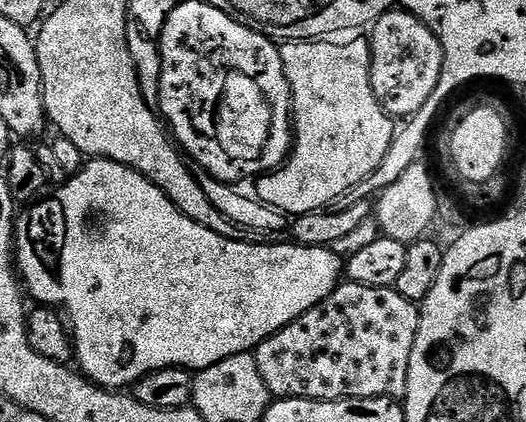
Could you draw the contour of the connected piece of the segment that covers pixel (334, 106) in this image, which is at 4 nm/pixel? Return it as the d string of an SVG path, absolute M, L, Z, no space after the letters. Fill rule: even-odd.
M347 32L341 40L300 38L287 40L279 46L283 71L291 89L293 111L293 141L286 162L254 183L254 197L272 211L290 216L308 214L334 207L338 200L346 199L361 180L365 180L385 160L389 144L395 139L397 126L374 95L370 84L371 39L359 32Z

